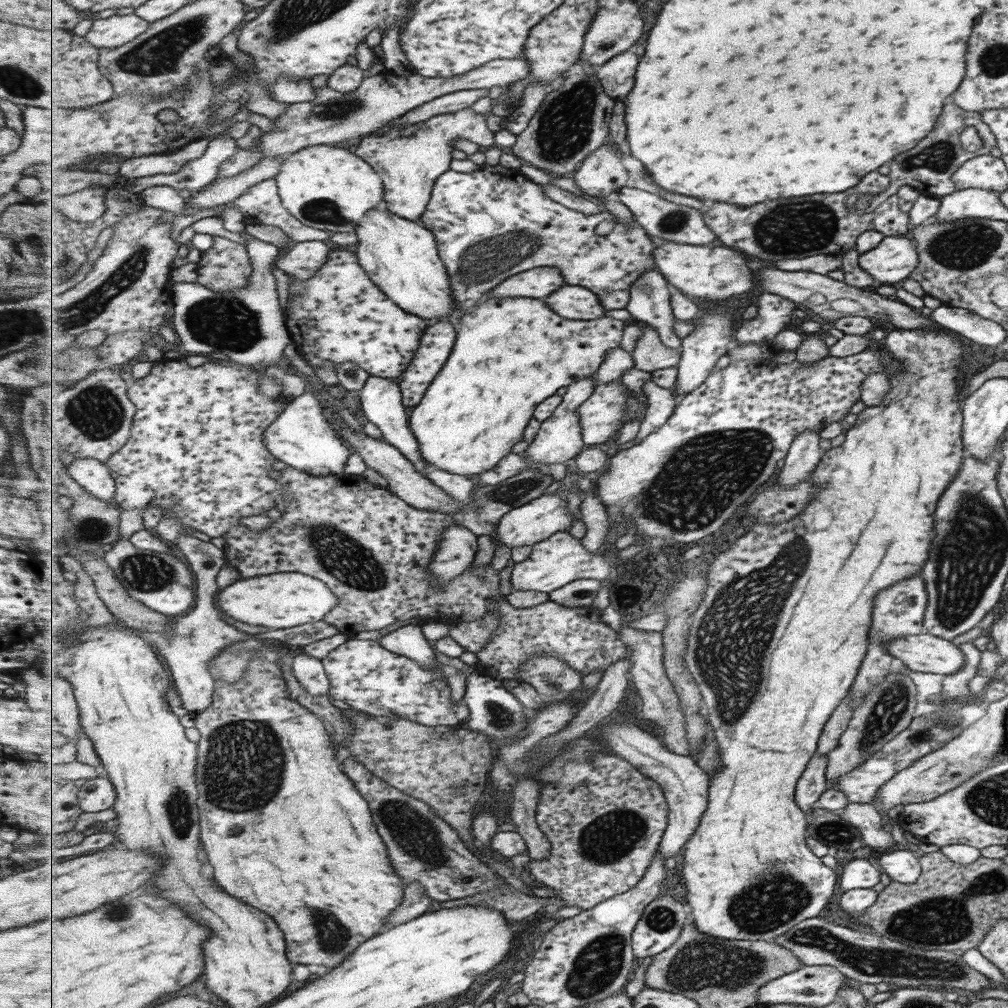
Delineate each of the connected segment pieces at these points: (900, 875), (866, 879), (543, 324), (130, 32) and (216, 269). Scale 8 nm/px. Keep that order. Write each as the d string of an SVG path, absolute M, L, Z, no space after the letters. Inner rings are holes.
M896 847L893 850L881 853L879 864L890 880L901 884L911 884L920 874L918 854L907 848Z
M851 859L842 867L839 888L842 893L855 888L873 888L879 882L879 874L879 870L876 870L867 860Z
M489 298L489 302L485 302L483 306L479 306L479 308L473 310L471 314L463 315L457 325L459 330L456 346L444 368L436 376L436 380L429 385L428 392L425 393L420 404L412 410L409 424L411 430L413 430L413 434L415 434L415 438L419 440L421 456L423 456L425 462L429 465L433 465L438 470L477 479L479 474L493 471L503 458L508 457L509 454L513 452L513 446L523 440L525 428L529 426L529 422L533 420L536 414L537 407L543 401L555 396L561 388L567 388L569 385L573 385L573 383L577 383L585 377L591 375L595 376L597 370L601 368L601 363L605 361L605 354L621 344L627 322L625 322L625 320L611 318L611 316L603 316L590 321L569 320L557 314L557 312L553 312L553 310L551 310L545 302L541 302L541 300L529 300L529 298L505 298L505 300L499 300L499 298L497 298L497 300L491 300L491 298Z
M132 13L96 19L83 30L87 42L101 49L123 46L149 30L149 26L148 20Z
M215 236L215 244L202 255L198 263L198 283L215 290L239 290L252 282L254 268L246 245Z

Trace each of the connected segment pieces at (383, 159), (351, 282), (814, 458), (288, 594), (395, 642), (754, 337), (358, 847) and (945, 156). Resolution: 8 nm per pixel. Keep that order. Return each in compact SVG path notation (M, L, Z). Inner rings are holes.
M472 110L437 114L429 120L391 128L387 134L371 134L357 145L357 154L365 158L385 178L386 198L384 206L392 214L406 220L421 223L432 201L433 187L442 174L453 169L453 149L457 139L467 139L475 144L493 147L495 132L489 130L484 114Z
M355 247L333 249L337 248L331 248L329 261L317 270L317 274L313 278L299 282L293 274L288 276L288 300L284 314L287 316L286 325L292 335L294 345L300 356L313 370L323 364L325 360L330 360L333 363L333 368L340 362L355 362L369 376L377 375L395 380L397 376L401 376L407 371L419 345L421 345L422 334L435 322L415 316L393 302L360 266L358 256L355 254Z
M807 430L795 438L785 458L782 471L778 473L781 488L785 486L791 488L809 478L823 452L817 443L818 438L818 430L813 430L813 432Z
M280 573L261 575L239 580L218 592L216 604L228 616L245 624L265 626L270 629L284 629L325 620L339 596L320 578L303 573Z
M419 624L399 627L383 635L379 641L387 650L415 659L428 670L434 670L437 665L441 665L436 661L431 642L425 638Z
M763 292L758 299L759 315L757 317L741 321L735 333L735 341L765 342L772 344L777 337L793 320L793 312L800 305L779 294Z
M260 637L255 638L254 642L257 647L257 656L251 658L251 664L249 664L244 680L236 684L228 684L224 679L216 678L213 705L205 712L194 716L195 727L200 734L203 734L203 738L200 740L201 748L199 748L196 768L196 783L198 788L201 786L199 788L201 802L198 802L201 828L199 839L205 846L205 850L209 852L209 862L213 863L213 875L217 878L217 884L223 886L231 896L235 896L235 898L243 900L245 904L259 908L261 912L267 912L271 918L275 918L281 930L285 932L289 961L305 965L339 966L359 946L362 946L363 942L377 936L377 932L387 924L387 920L395 908L401 906L401 902L405 898L403 877L397 875L397 871L392 865L388 846L373 820L368 800L361 794L344 768L341 770L341 766L339 766L338 750L332 742L333 738L328 734L329 724L323 718L317 717L312 711L303 708L301 704L297 704L295 700L289 698L285 678L281 674L280 664L276 661L278 654L280 654L277 652L279 650L277 642ZM245 720L259 722L259 724L257 726L237 724L237 722L245 722Z
M945 104L943 110L941 110L941 114L939 114L939 118L937 118L937 122L933 124L933 130L915 148L911 148L911 150L895 156L889 162L889 174L887 174L887 178L895 186L911 186L921 195L942 197L952 194L956 191L955 187L953 187L953 181L951 181L953 171L960 164L969 160L969 158L977 156L979 152L981 154L989 153L993 146L996 146L995 138L989 128L987 128L987 125L981 122L980 113L959 108L955 104ZM965 126L976 128L979 136L981 136L981 142L983 142L983 147L979 147L979 149L972 153L965 151L961 147L961 141L959 141L959 136Z

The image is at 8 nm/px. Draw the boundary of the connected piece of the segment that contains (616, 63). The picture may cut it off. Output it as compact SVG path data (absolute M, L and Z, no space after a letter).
M632 49L613 57L597 71L605 91L613 99L625 99L627 92L633 90L637 66L639 56Z

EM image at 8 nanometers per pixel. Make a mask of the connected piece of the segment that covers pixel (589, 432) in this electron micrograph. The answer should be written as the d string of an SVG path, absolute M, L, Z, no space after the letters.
M621 379L596 387L593 396L577 410L585 444L603 444L623 428L631 394Z

